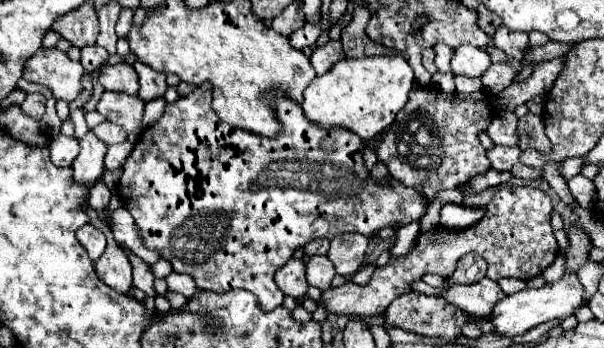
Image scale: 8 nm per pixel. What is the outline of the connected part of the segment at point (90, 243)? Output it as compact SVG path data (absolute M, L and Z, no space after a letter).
M91 223L83 225L83 227L77 231L77 239L79 239L79 243L87 249L91 261L97 261L97 259L101 257L101 253L105 251L105 235L103 235L103 231L95 229Z

